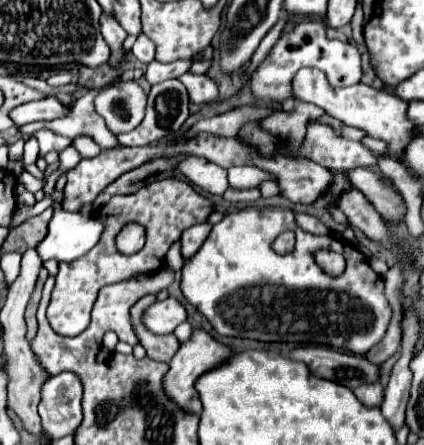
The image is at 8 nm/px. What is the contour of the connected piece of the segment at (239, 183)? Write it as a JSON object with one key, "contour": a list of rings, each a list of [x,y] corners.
{"contour":[[[244,165],[244,167],[228,169],[228,183],[232,189],[252,189],[252,187],[258,187],[258,183],[266,179],[272,179],[272,175],[266,171],[260,171],[258,167]]]}

